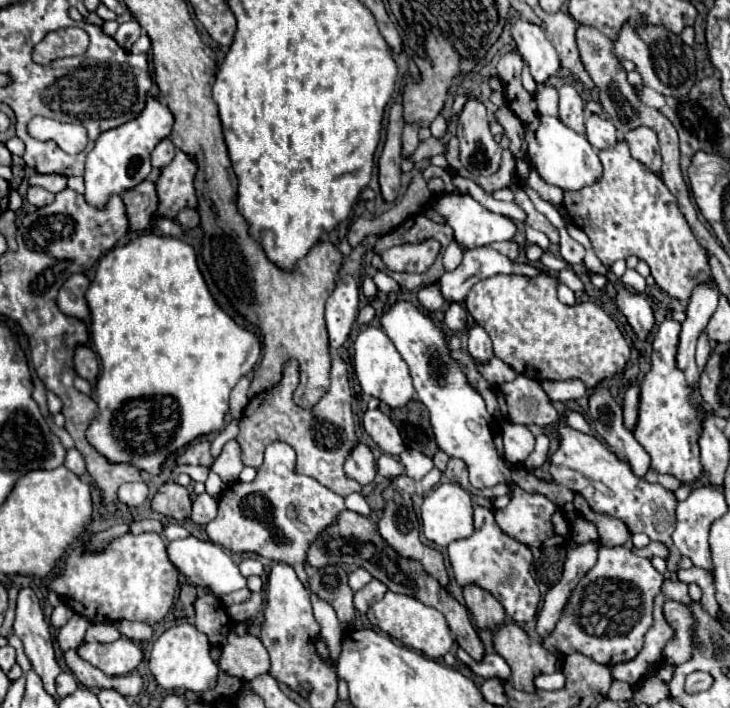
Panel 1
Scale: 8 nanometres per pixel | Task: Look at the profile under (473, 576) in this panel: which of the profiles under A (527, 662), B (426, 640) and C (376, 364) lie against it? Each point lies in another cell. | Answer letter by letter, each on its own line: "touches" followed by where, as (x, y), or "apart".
A: touches (514, 621)
B: apart
C: apart

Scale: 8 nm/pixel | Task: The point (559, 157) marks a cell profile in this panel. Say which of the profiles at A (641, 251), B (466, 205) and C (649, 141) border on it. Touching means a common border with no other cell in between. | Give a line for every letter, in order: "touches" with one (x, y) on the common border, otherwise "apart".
A: touches (593, 182)
B: apart
C: apart

